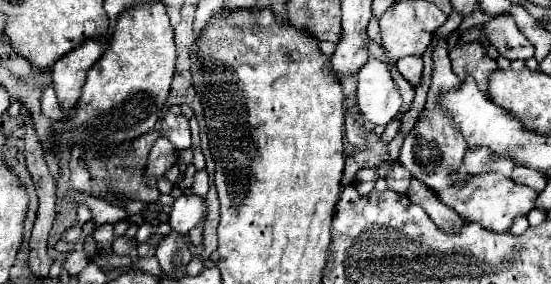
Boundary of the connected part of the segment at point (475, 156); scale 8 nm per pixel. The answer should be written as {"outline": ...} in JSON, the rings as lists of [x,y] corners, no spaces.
{"outline":[[[467,151],[463,157],[463,163],[459,165],[459,169],[455,169],[455,179],[453,183],[459,183],[461,177],[467,175],[479,175],[479,173],[501,173],[511,177],[515,163],[511,163],[511,159],[495,159],[495,155],[491,155],[491,151]]]}

